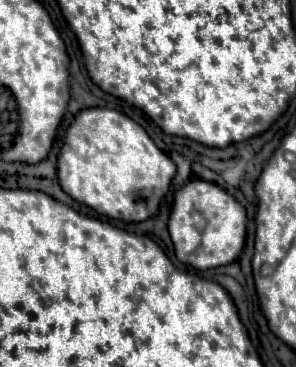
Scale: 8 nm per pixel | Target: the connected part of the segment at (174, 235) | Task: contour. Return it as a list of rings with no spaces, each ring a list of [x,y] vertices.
[[[205,180],[187,182],[173,202],[169,216],[169,234],[175,246],[175,256],[197,270],[209,270],[231,264],[239,258],[245,244],[247,212],[223,188]]]

